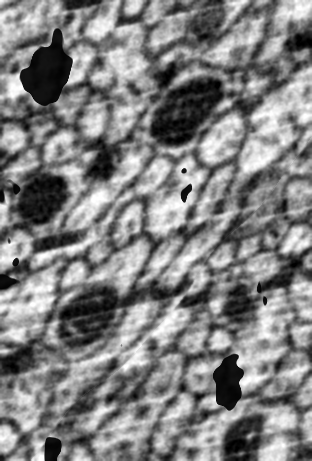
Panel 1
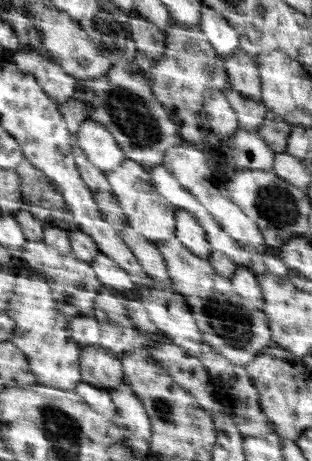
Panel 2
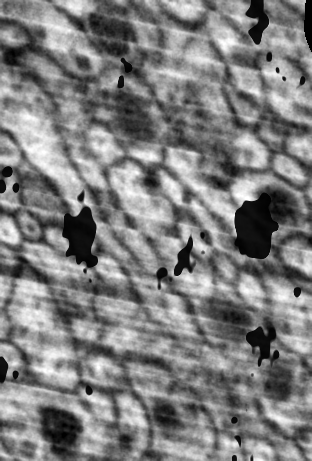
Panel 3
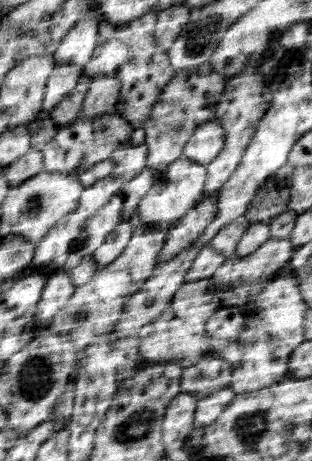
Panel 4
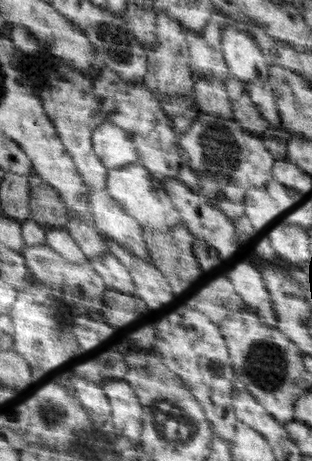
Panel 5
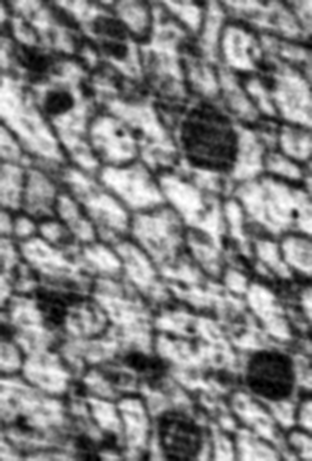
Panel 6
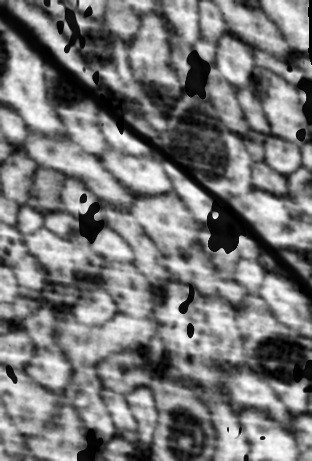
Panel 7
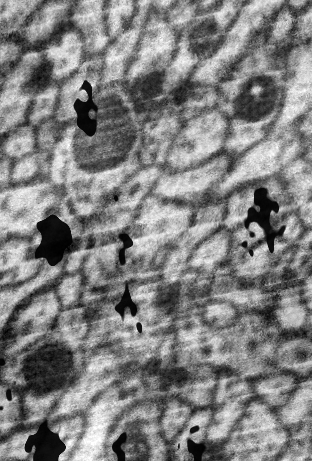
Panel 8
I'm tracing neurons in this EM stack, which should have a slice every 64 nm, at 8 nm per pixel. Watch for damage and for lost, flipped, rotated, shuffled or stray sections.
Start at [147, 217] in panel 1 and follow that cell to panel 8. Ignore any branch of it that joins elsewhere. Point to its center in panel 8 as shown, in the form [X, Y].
[191, 186]

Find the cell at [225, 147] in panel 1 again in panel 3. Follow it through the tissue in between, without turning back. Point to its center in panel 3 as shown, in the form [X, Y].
[102, 141]

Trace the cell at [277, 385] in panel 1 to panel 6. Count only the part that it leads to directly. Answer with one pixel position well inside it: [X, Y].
[6, 356]

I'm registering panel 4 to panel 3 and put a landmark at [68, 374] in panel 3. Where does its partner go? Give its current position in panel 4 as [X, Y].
[243, 374]

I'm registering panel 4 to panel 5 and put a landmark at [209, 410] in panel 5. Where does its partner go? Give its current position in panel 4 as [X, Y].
[96, 418]

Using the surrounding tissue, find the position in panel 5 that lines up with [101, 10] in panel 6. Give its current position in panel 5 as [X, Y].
[106, 17]

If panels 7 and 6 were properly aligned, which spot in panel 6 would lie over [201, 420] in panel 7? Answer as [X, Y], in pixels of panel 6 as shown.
[194, 427]

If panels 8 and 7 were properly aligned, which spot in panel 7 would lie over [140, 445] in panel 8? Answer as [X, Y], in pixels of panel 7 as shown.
[178, 438]

